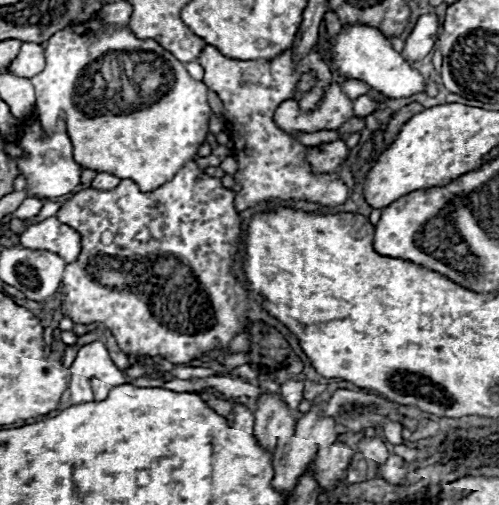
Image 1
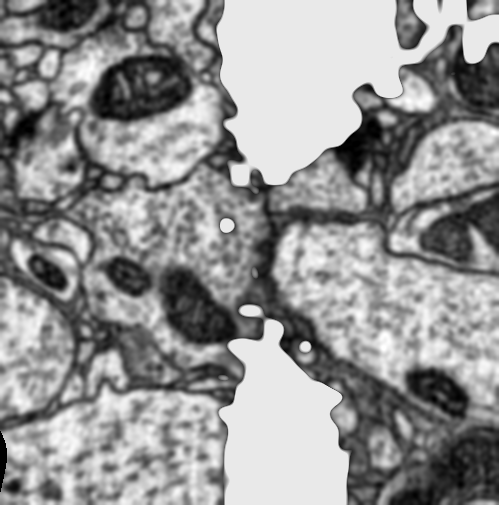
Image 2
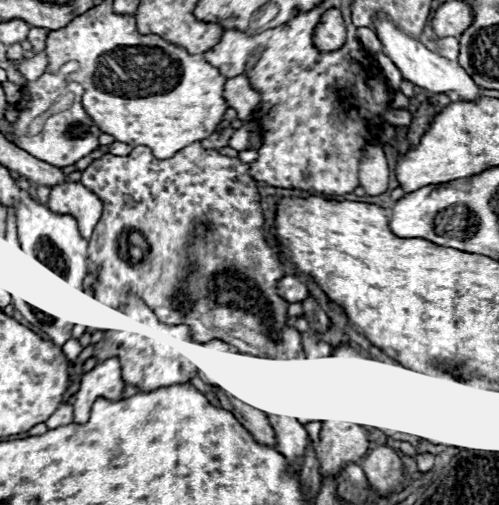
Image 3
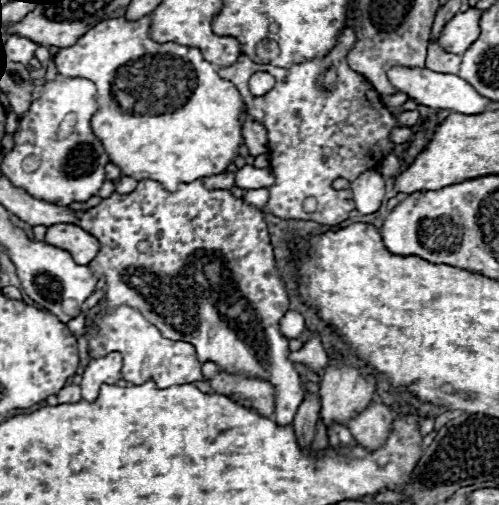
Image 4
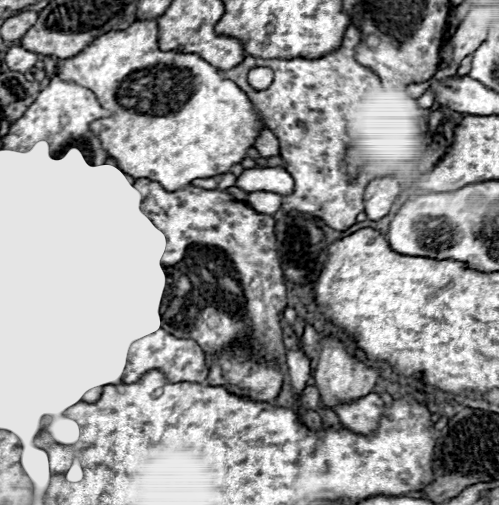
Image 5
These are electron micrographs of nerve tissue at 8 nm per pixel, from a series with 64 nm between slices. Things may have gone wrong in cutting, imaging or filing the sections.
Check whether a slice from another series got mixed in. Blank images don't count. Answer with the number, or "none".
none

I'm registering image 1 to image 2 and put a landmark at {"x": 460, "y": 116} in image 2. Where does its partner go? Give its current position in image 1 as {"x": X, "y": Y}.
{"x": 456, "y": 102}

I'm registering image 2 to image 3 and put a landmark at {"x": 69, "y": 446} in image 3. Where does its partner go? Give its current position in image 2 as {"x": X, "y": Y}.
{"x": 77, "y": 425}

